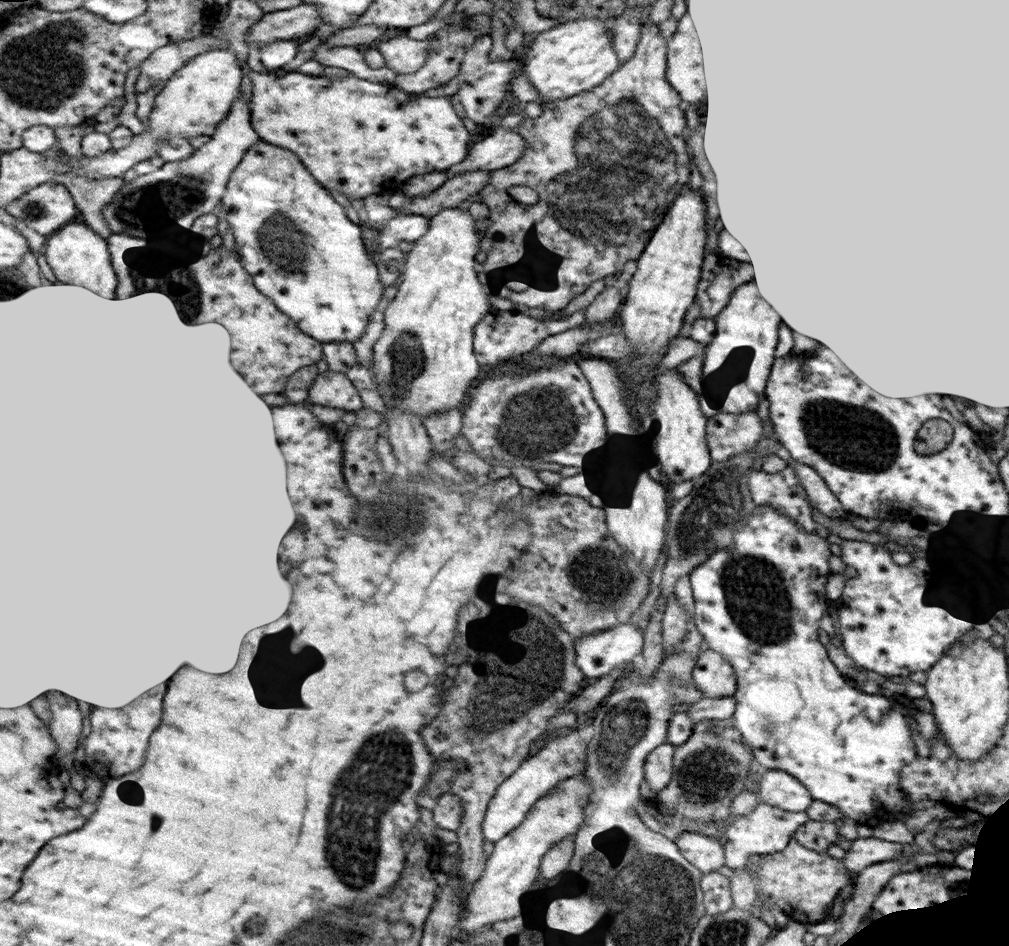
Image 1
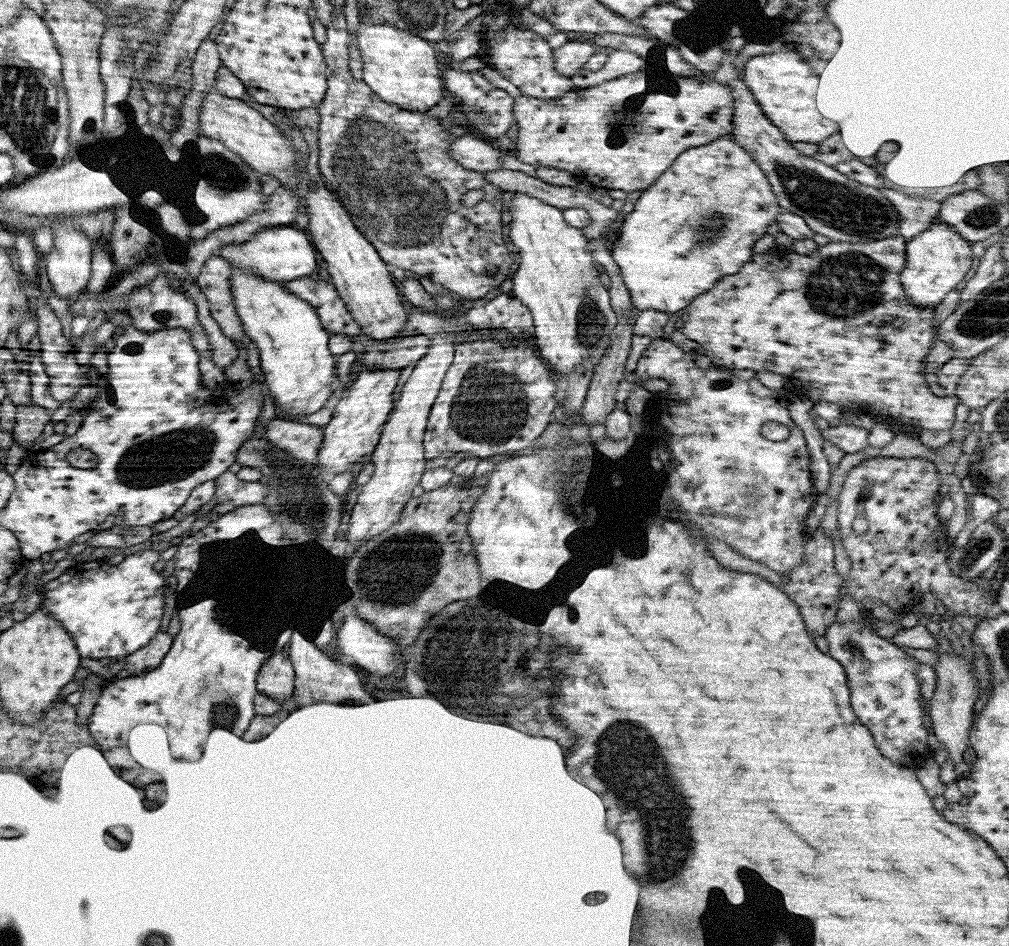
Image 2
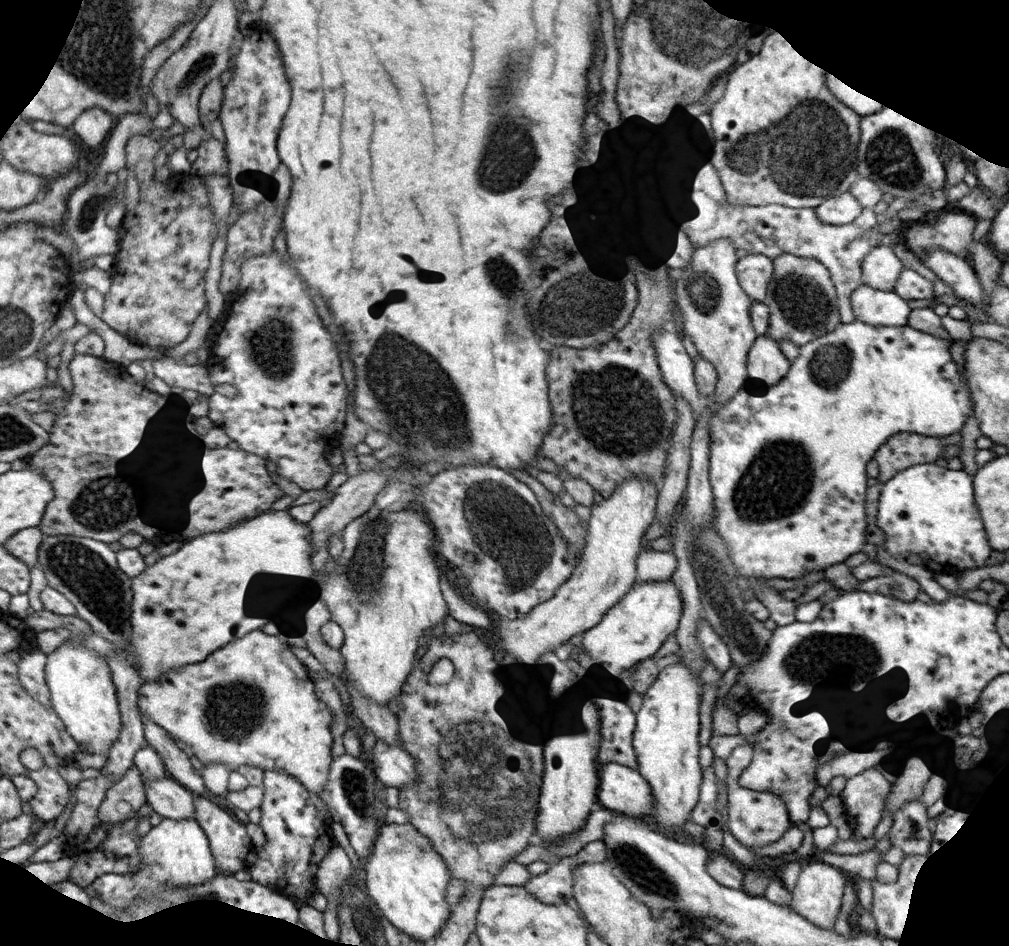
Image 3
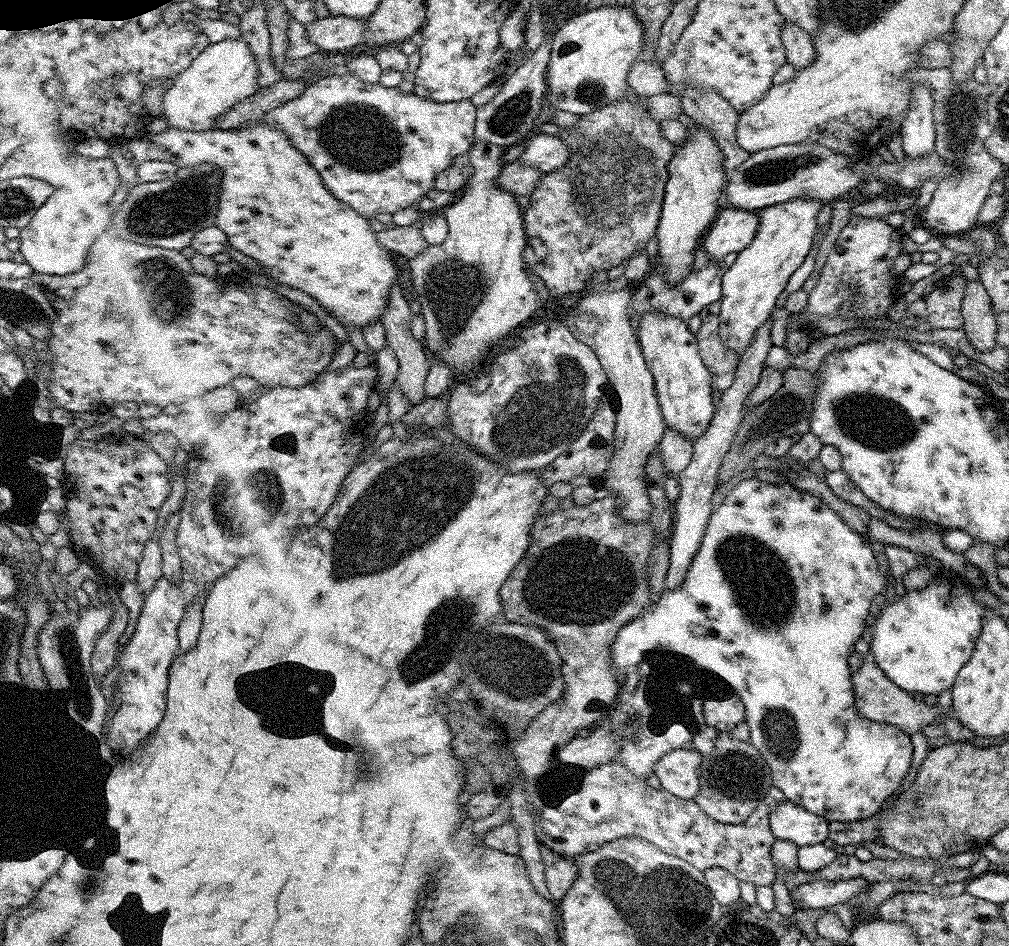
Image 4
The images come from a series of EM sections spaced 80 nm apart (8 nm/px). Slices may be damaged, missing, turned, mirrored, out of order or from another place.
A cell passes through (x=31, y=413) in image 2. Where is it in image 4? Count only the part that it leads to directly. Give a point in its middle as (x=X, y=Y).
(x=978, y=321)

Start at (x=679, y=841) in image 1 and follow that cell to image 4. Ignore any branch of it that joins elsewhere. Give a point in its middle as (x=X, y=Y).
(x=724, y=888)

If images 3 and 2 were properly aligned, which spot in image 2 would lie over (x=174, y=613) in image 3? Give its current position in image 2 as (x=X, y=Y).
(x=725, y=189)

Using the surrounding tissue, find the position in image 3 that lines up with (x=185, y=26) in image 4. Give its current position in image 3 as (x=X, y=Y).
(x=49, y=751)

